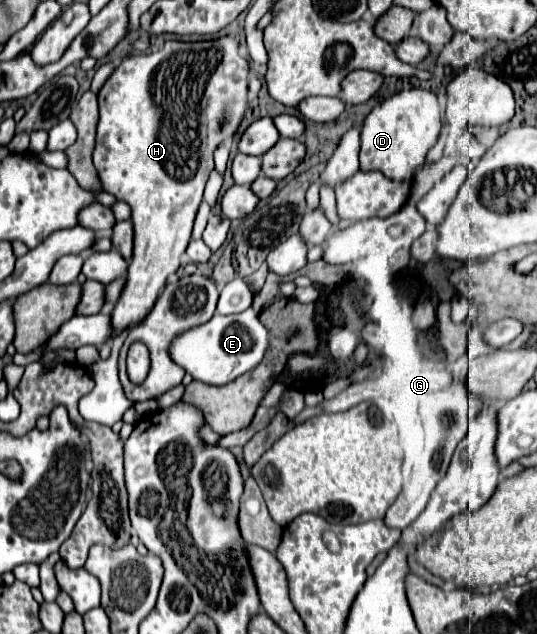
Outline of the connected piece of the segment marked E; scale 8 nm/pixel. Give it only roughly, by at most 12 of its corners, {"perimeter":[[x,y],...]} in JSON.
{"perimeter":[[252,308],[182,332],[170,357],[222,386],[264,360]]}

